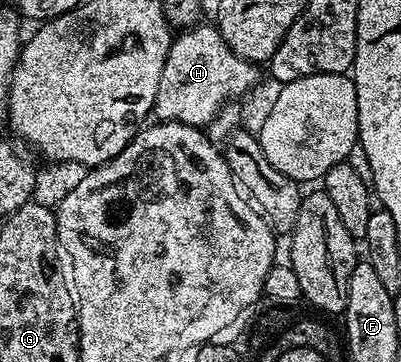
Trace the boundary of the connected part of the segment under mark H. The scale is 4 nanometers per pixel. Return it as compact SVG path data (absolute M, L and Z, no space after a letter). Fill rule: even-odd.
M199 23L179 32L171 40L170 50L164 63L164 71L160 75L160 87L156 91L153 116L158 121L179 121L184 125L206 127L214 120L224 105L235 99L242 99L242 96L257 83L258 69L259 66L255 62L240 59L227 47L217 27L213 24Z

